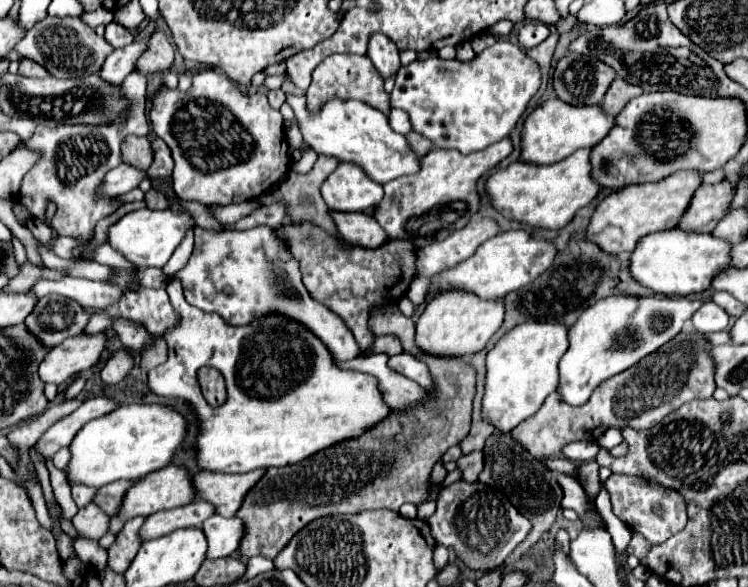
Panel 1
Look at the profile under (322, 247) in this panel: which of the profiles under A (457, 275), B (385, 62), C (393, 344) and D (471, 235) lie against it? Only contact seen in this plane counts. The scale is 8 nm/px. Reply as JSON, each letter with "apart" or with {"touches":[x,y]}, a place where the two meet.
{"A":"apart","B":"apart","C":{"touches":[369,345]},"D":{"touches":[414,262]}}

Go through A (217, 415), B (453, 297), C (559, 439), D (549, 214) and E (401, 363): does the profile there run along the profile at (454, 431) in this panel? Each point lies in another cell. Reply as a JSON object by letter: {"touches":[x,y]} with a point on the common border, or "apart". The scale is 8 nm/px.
{"A":{"touches":[329,445]},"B":{"touches":[449,357]},"C":"apart","D":"apart","E":{"touches":[431,379]}}

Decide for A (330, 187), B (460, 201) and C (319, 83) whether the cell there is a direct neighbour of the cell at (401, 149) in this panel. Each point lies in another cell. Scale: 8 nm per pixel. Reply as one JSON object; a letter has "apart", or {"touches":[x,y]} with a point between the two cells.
{"A":{"touches":[363,171]},"B":{"touches":[405,174]},"C":{"touches":[344,99]}}

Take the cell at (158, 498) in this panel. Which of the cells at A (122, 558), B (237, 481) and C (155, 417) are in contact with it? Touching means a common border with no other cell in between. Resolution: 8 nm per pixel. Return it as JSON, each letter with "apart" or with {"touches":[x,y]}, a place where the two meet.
{"A":{"touches":[129,520]},"B":{"touches":[193,490]},"C":{"touches":[151,472]}}

